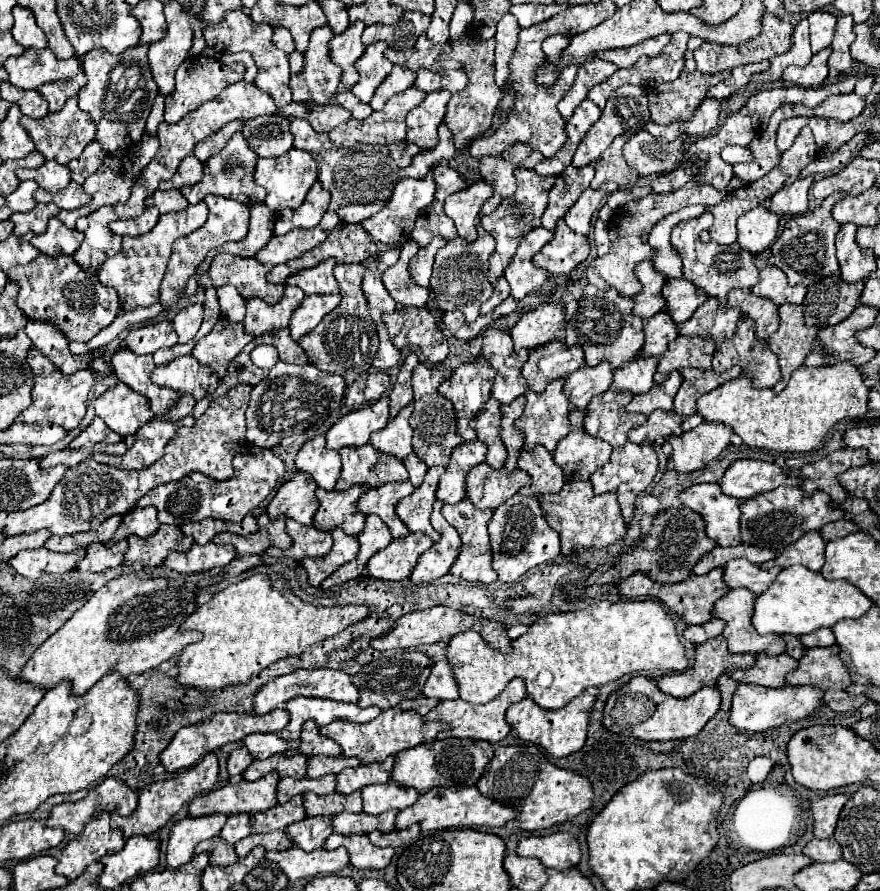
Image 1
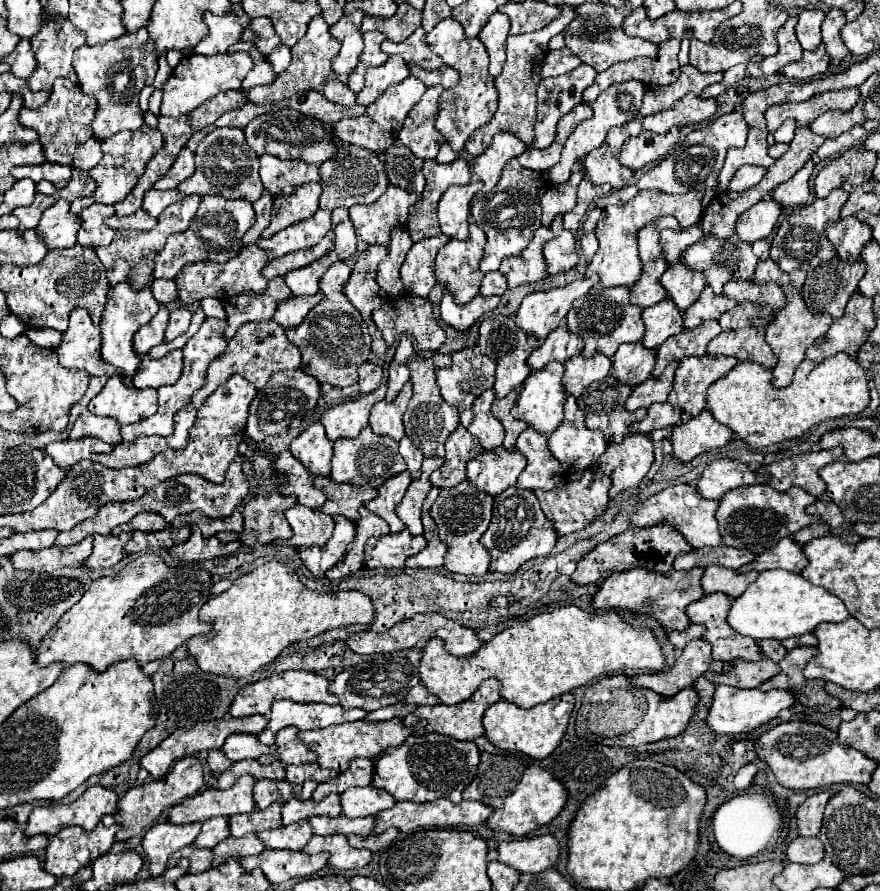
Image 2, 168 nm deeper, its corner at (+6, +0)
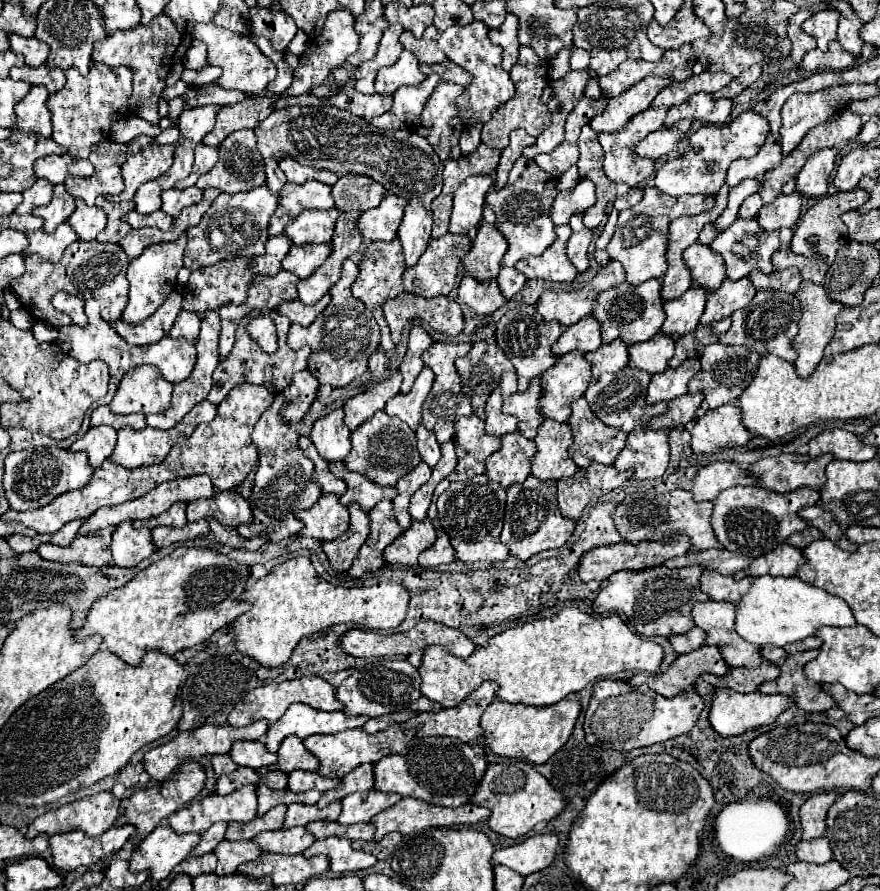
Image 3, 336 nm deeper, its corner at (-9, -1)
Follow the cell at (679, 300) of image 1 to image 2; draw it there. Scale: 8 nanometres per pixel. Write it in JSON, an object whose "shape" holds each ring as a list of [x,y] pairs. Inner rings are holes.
{"shape":[[[678,260],[676,264],[668,266],[668,270],[660,278],[660,284],[666,288],[668,296],[672,296],[676,306],[680,310],[686,310],[698,300],[702,288],[706,286],[706,280],[702,272],[684,268],[684,262]]]}

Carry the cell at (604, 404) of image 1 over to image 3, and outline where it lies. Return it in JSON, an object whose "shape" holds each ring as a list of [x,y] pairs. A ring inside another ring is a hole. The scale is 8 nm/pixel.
{"shape":[[[625,367],[619,373],[605,373],[603,377],[599,377],[599,381],[593,381],[589,385],[589,389],[585,391],[585,399],[589,401],[593,413],[605,425],[617,427],[625,433],[633,433],[637,429],[645,429],[651,417],[667,411],[667,403],[655,403],[655,405],[645,403],[649,379],[651,377],[647,373],[641,373],[639,369],[631,369],[631,367]]]}

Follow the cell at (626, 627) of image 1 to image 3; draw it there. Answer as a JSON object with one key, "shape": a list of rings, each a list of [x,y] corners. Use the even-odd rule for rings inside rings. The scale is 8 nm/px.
{"shape":[[[563,609],[551,619],[539,619],[531,621],[513,629],[507,629],[495,637],[489,639],[487,647],[477,647],[471,657],[461,659],[449,653],[447,649],[439,645],[431,645],[423,653],[423,663],[419,667],[419,673],[423,677],[421,695],[429,697],[431,701],[437,701],[443,707],[457,707],[463,699],[469,697],[483,681],[495,681],[499,683],[499,699],[507,703],[527,703],[535,707],[547,707],[561,699],[565,699],[569,693],[577,693],[587,683],[593,683],[597,679],[609,679],[623,671],[643,671],[643,673],[657,673],[661,661],[663,661],[663,647],[657,645],[653,639],[643,639],[629,631],[629,627],[623,623],[619,615],[609,617],[591,617],[579,609]]]}

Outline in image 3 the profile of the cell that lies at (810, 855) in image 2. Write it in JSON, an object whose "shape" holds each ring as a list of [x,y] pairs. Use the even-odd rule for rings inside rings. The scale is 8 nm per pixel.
{"shape":[[[827,837],[799,841],[797,843],[797,859],[807,861],[807,863],[827,863],[827,861],[831,861],[833,851],[831,851]]]}

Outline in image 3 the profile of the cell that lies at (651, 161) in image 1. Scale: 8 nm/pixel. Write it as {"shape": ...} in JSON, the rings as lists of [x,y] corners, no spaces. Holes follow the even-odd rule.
{"shape":[[[685,118],[671,128],[661,127],[659,131],[655,131],[647,139],[643,139],[639,145],[635,145],[635,153],[639,157],[647,157],[651,161],[657,161],[659,157],[675,151],[679,141],[690,129],[692,121],[692,119]]]}

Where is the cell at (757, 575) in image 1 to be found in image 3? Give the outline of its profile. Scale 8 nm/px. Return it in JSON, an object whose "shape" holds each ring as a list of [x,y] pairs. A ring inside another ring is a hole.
{"shape":[[[707,569],[701,577],[701,589],[707,591],[707,595],[713,601],[733,601],[739,603],[741,597],[751,589],[753,585],[753,577],[745,577],[745,579],[735,579],[735,577],[725,577],[717,571]]]}

